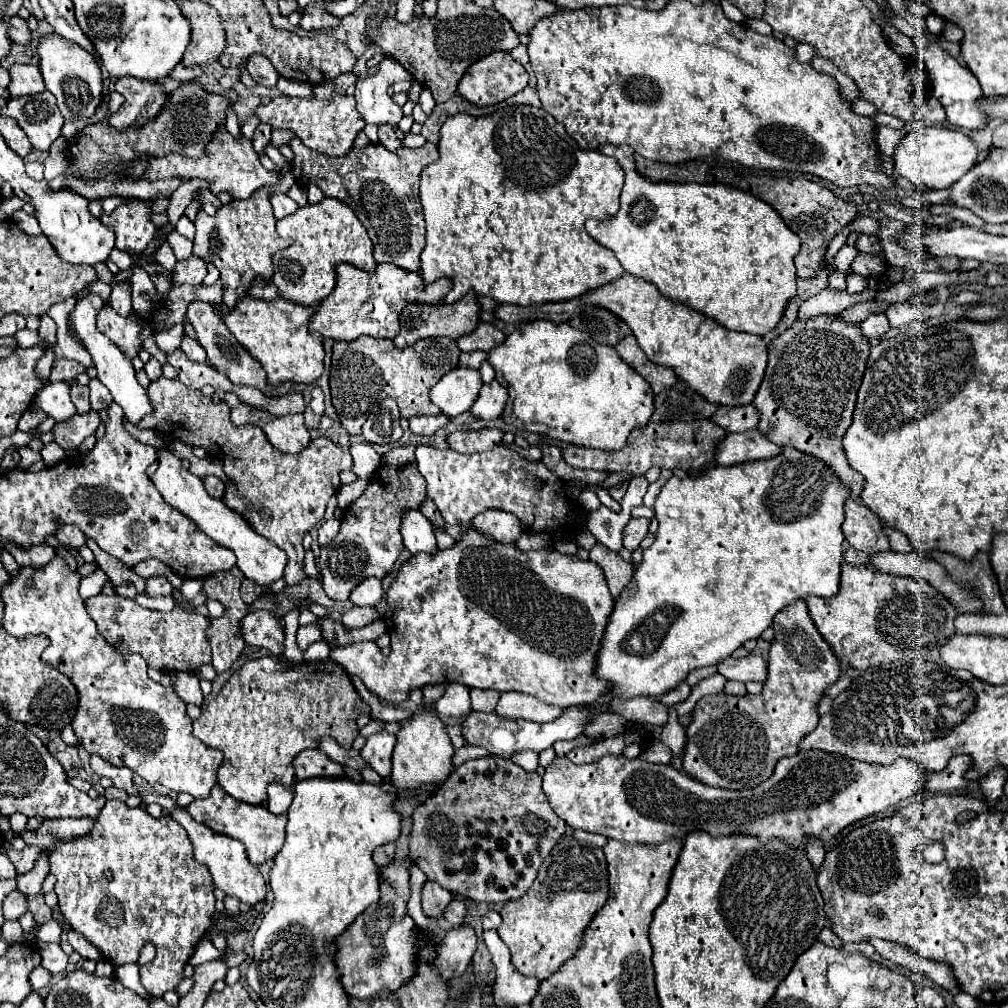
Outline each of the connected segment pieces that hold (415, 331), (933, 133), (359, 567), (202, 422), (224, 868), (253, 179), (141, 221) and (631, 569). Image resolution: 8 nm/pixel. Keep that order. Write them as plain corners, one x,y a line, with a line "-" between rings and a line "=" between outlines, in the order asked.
469,291
463,299
455,301
453,305
447,303
439,303
439,305
407,305
403,309
403,317
401,317
401,333
393,339
395,347
409,347
419,339
427,339
427,337
451,337
457,339
461,335
469,335
479,323
479,303
477,303
477,295
473,291
=
927,125
921,129
909,131
899,141
899,145
893,151
893,165
895,165
895,171
901,177
909,179
915,187
925,185
927,189
949,189
955,181
959,181
961,175
965,175
973,167
977,155
979,151
975,143
961,131
=
407,463
401,467
379,465
379,469
369,479
365,493
353,501
341,519
341,529
331,543
321,547
319,569
321,585
333,601
345,603
349,593
367,577
383,579
397,557
403,551
403,539
399,533
401,519
407,511
419,509
425,499
425,479
417,471
417,463
=
161,375
157,381
149,383
147,395
149,395
149,401
153,405
153,411
151,411
151,415
145,415
145,419
135,423
135,427
137,429
153,429
155,433
159,433
167,439
177,439
177,441
187,443
191,447
203,447
209,453
209,457
217,457
223,463
223,471
229,479
229,485
225,487
223,503
229,509
243,515
245,521
259,535
271,539
275,545
279,545
281,551
287,553
289,563
287,563
285,575
283,575
287,585
291,587
295,583
301,583
305,577
305,573
301,571
301,563
303,563
303,555
305,555
303,545
301,545
303,535
323,519
327,501
337,493
337,489
341,485
339,473
351,470
353,463
351,463
349,451
341,449
337,443
333,443
327,437
312,440
307,451
301,451
298,454
275,451
275,447
271,447
271,443
267,441
267,435
263,433
261,427
257,427
257,425
235,427
229,419
227,403
213,403
211,397
205,397
205,395
201,395
201,391
183,385
179,379
167,379
=
185,807
173,809
171,817
187,831
187,835
193,843
193,849
195,849
195,859
209,867
215,887
223,889
225,895
237,897
241,903
247,903
247,905
257,905
259,901
265,899
265,889
267,889
265,879
263,879
261,871
249,863
249,859
245,855
245,847
241,841
235,841
227,835
211,831
209,827
205,827
201,823
195,823
195,819
191,819
191,815
185,811
=
225,125
217,127
217,131
213,133
213,139
205,145
205,155
201,159
191,159
191,157
185,157
185,155
169,153
169,155
163,155
163,157
149,155
143,161
147,161
145,175
143,175
143,179
147,179
147,181
169,179
169,177
179,177
181,181
203,179
203,181
207,181
207,189
213,195
219,195
221,191
227,191
233,199
249,199
255,189
259,189
261,185
273,185
279,179
277,173
267,171
259,163
259,155
253,149
251,141
247,137
243,137
243,135
233,137
225,129
=
131,201
115,209
113,213
103,213
101,219
117,235
115,247
119,251
143,253
155,235
155,225
151,223
151,201
=
599,543
589,551
589,557
593,563
597,563
603,569
609,591
617,599
621,595
621,591
629,585
629,581
635,573
635,565
629,561
623,561
615,551
609,551
607,547
603,547

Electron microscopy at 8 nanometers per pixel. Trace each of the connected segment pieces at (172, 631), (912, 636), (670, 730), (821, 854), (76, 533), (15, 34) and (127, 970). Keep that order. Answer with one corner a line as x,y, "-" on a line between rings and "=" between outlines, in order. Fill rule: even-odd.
99,593
91,599
85,599
85,609
91,619
97,623
99,633
107,639
111,647
123,653
139,653
147,661
147,667
159,671
197,671
203,663
209,663
211,649
205,637
209,617
199,613
185,613
175,607
171,613
151,611
135,603
135,599
123,599
115,595
=
843,565
841,567
841,583
839,593
825,599
825,597
807,597
809,615
821,633
821,637
829,643
835,657
855,669
867,669
881,663
893,663
901,659
917,659
927,655
935,649
945,637
955,633
953,621
957,611
943,595
939,595
931,585
921,579
907,579
881,573
871,567
855,567
=
667,707
669,719
663,726
660,740
667,745
673,755
671,765
678,771
683,771
682,752
685,745
685,728
678,723
677,713
673,707
=
817,837
807,839
806,852
815,870
818,872
825,857
825,848
=
63,525
63,527
59,527
59,531
55,533
55,537
57,537
61,543
65,543
65,545
69,545
69,547
73,547
73,549
81,549
81,547
87,543
85,533
79,531
75,525
=
17,15
11,17
9,27
7,27
7,35
11,35
11,39
15,43
29,43
29,39
31,39
31,31
29,31
27,23
=
123,965
123,967
121,967
121,981
129,983
129,989
137,991
137,995
141,995
141,997
145,997
145,999
151,997
151,995
141,987
141,981
139,981
139,969
137,969
135,965

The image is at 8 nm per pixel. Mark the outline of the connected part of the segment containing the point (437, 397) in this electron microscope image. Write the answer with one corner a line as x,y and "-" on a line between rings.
455,367
451,373
447,373
431,387
429,397
441,409
441,413
445,413
447,417
455,417
471,409
481,385
483,383
479,371

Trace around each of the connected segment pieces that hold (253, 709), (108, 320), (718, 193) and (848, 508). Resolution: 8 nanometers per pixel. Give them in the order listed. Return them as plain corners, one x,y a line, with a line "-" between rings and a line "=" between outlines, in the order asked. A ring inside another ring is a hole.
261,657
241,665
221,693
201,705
201,715
193,721
193,735
223,751
225,759
217,773
223,791
245,803
267,803
269,783
293,785
293,759
299,751
319,747
323,737
333,737
349,749
359,735
357,717
369,711
347,671
331,659
285,667
281,659
275,663
271,657
=
103,307
97,315
97,327
123,351
129,359
137,355
137,349
141,347
139,339
139,323
135,317
121,317
111,307
=
611,143
599,147
597,151
601,151
603,155
611,155
617,159
617,163
625,169
625,185
621,191
621,209
615,215
615,219
607,221
607,223
599,223
599,221
587,221
587,233
603,247
611,249
615,253
615,257
621,261
623,269
631,275
637,275
649,283
653,283
661,295
667,295
671,301
675,303
685,303
687,307
693,307
695,311
703,313
705,317
713,319
715,323
723,325
729,331
743,331
743,333
753,333
753,335
767,335
769,331
775,329
775,325
781,321
789,301
793,299
793,295
797,293
797,275
795,275
795,265
793,265
793,257
799,253
799,237
789,231
789,227
783,223
783,219
779,219
779,213
773,207
767,207
767,203
763,203
761,199
755,199
753,195
747,195
745,191
715,183
715,185
703,185
703,183
651,183
649,179
643,179
637,171
635,171
635,161
633,161
633,149
627,145
617,145
613,147
=
853,499
845,503
843,533
851,547
865,551
867,555
875,555
891,549
889,539
883,533
883,527
879,527
879,519
875,519
863,503

